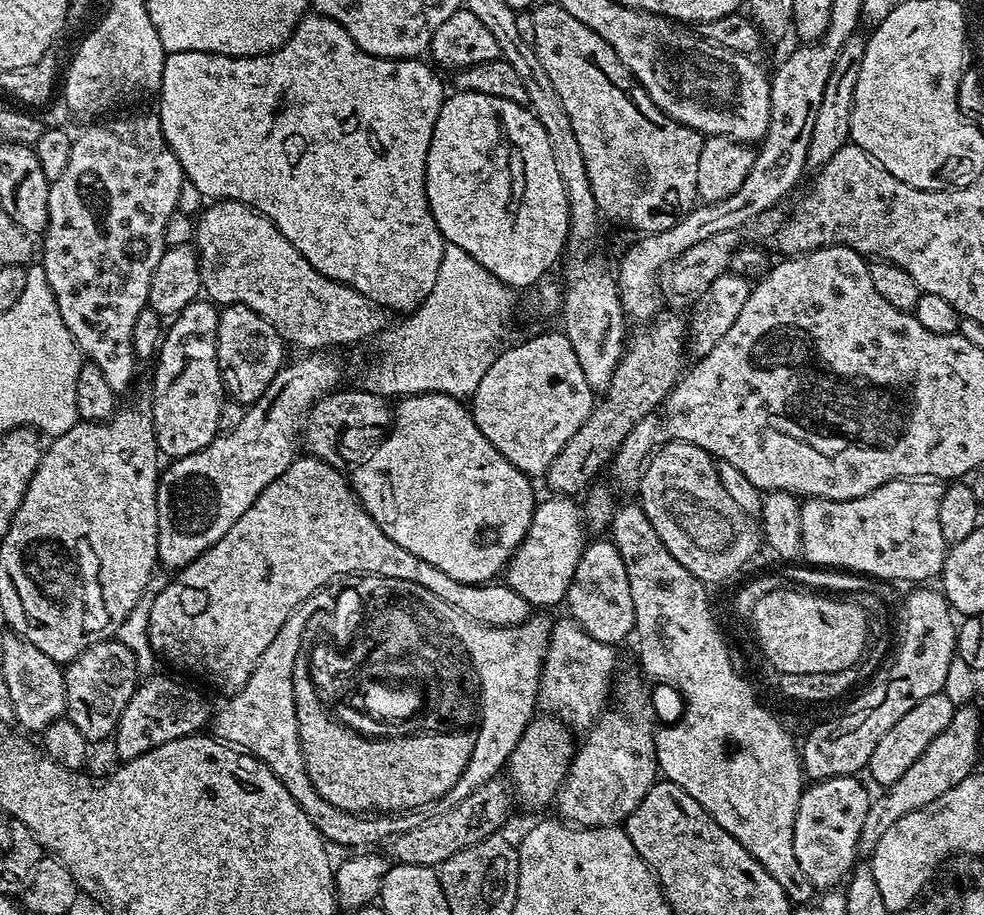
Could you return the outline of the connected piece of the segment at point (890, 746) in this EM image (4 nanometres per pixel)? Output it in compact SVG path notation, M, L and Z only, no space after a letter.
M943 691L930 694L930 698L922 698L914 710L906 710L906 714L902 714L902 718L898 718L898 722L894 722L886 734L882 734L878 746L874 746L874 754L870 754L868 759L867 775L872 775L873 782L879 786L898 782L898 778L906 774L907 768L922 754L922 750L926 750L926 746L930 746L930 742L934 742L934 738L938 738L946 726L950 726L950 718L954 718L957 707Z

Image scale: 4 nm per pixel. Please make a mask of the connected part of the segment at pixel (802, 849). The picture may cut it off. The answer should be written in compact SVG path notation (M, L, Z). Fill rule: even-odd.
M856 776L817 780L800 793L798 814L794 818L794 854L813 889L831 890L845 883L858 858L858 834L862 834L869 803L870 795Z

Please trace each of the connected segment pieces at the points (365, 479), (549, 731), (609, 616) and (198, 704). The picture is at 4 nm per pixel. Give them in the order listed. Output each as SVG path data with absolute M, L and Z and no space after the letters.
M418 394L403 397L395 405L392 428L388 435L384 437L382 443L367 453L365 459L351 469L350 483L352 491L360 500L360 505L368 511L370 518L374 518L374 522L378 522L378 526L384 531L386 538L398 542L398 546L402 546L402 550L410 550L410 554L422 558L422 562L430 562L430 566L438 566L438 570L442 570L442 574L450 574L450 578L458 578L458 582L463 584L486 584L495 581L503 573L509 560L512 559L512 555L516 553L516 547L526 538L538 503L538 495L536 496L535 490L532 489L533 481L530 477L522 470L518 470L518 466L511 464L488 441L486 434L482 434L482 430L478 430L471 411L461 401L446 394Z
M552 714L537 715L526 726L506 765L511 791L519 803L521 800L528 808L544 808L555 801L556 793L564 785L568 767L578 751L577 745L572 745L572 736L567 730L565 721Z
M596 538L585 543L582 558L578 560L578 570L570 582L566 597L567 615L598 642L620 646L627 636L633 635L636 626L634 598L630 598L630 578L622 562L622 554L608 538Z
M153 674L137 687L130 698L126 710L122 710L122 718L114 733L116 752L121 761L127 762L162 746L171 740L183 736L197 735L209 727L214 716L214 708L208 705L208 700L196 688L188 684L179 684L172 676Z

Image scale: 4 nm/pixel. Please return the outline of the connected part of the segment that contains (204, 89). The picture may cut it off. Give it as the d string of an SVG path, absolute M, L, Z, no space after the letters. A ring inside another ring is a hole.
M319 14L311 15L301 15L292 37L282 47L274 52L267 52L265 56L223 56L213 52L167 53L158 93L162 134L182 166L185 181L191 187L193 184L202 195L209 196L209 201L227 198L249 204L253 210L261 212L267 220L274 222L274 226L286 238L290 238L294 250L298 250L302 258L306 258L306 262L310 262L314 270L318 270L318 274L326 274L326 278L349 284L354 290L358 290L358 294L388 309L389 313L415 312L426 294L434 290L446 243L444 235L434 222L424 185L430 138L444 105L446 91L440 85L439 78L432 73L434 68L431 63L420 58L387 60L381 56L371 56L357 46L354 38L350 38L350 34L346 34L346 30L338 22Z

